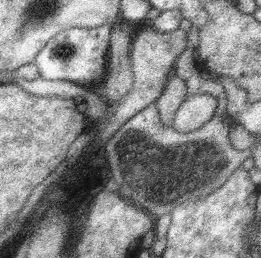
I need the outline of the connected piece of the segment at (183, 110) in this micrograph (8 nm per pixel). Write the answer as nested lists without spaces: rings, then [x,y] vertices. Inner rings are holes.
[[[199,93],[199,95],[185,97],[183,105],[177,111],[175,131],[183,133],[183,135],[189,135],[191,131],[197,131],[209,119],[213,119],[215,111],[217,111],[217,99],[209,93]]]

